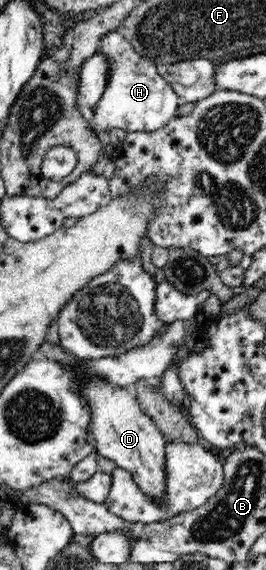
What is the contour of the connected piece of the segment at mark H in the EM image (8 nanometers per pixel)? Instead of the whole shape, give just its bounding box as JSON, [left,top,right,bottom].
[88,30,182,136]

